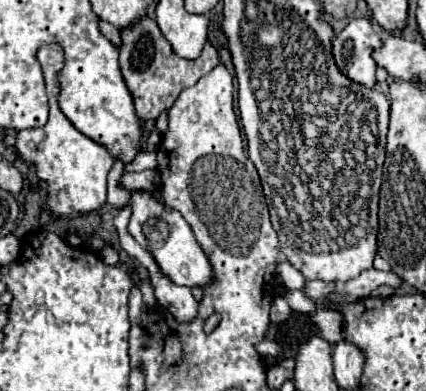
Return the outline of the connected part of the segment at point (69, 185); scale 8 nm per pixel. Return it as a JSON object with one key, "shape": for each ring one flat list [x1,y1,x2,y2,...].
{"shape":[[56,44,42,46,36,54,44,80,46,80,46,94,48,94,48,108,50,118,42,128,36,130,22,130,16,136,16,154,22,162,30,162,36,166,36,174,48,186,48,196,44,200,44,210,50,214,52,220,58,218,74,218,80,214,88,214,90,210,100,210,106,204,106,178,114,166,114,158,110,152,86,138,78,132,72,122,62,114,58,108,58,72,64,66,62,48]]}

